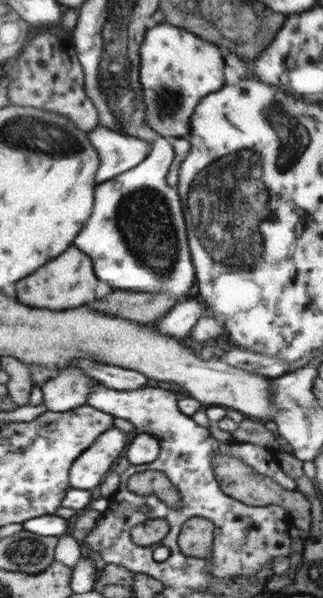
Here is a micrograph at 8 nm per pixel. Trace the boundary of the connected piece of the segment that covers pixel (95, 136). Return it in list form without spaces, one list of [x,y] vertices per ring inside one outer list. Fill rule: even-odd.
[[[100,125],[89,135],[101,157],[101,168],[97,177],[99,183],[109,181],[139,166],[151,151],[147,141],[113,131],[109,127]]]

